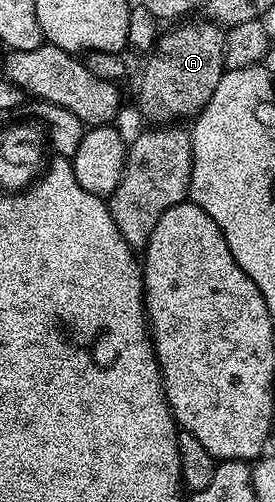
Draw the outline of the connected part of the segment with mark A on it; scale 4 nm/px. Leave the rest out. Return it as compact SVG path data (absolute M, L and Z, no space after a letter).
M190 22L179 23L177 26L171 27L174 28L171 32L163 31L161 35L157 37L157 41L148 56L150 57L150 61L147 62L146 69L142 72L142 81L138 84L138 108L142 111L143 118L150 120L146 122L149 122L154 126L174 126L179 122L186 122L182 120L187 120L187 122L193 121L204 110L204 106L208 106L208 98L212 98L212 94L216 94L216 86L220 86L222 73L227 71L227 66L224 62L224 42L226 41L225 31L213 22L201 22L202 24L186 23Z

